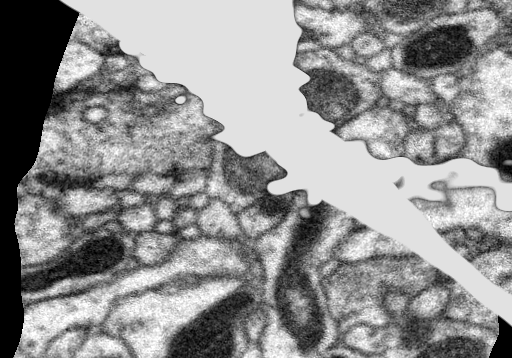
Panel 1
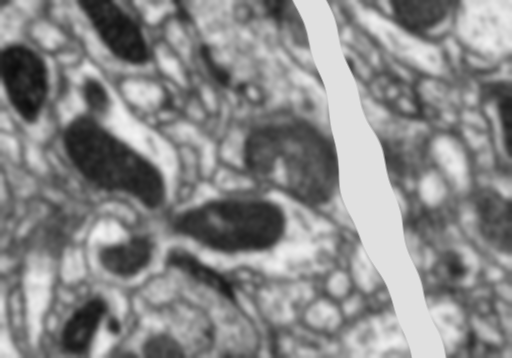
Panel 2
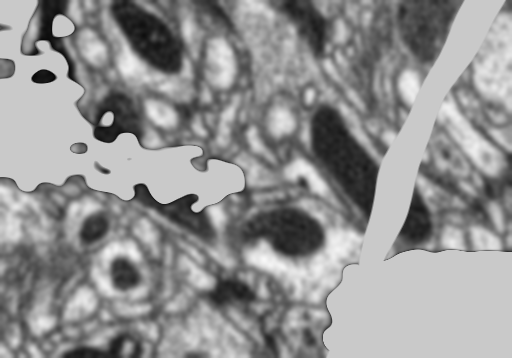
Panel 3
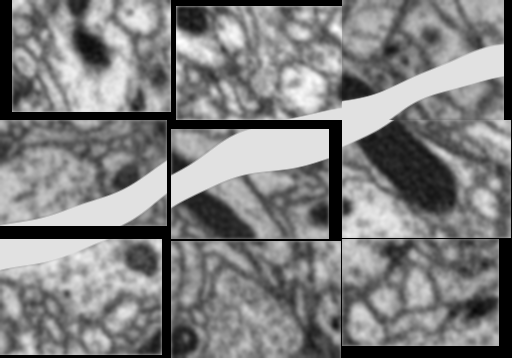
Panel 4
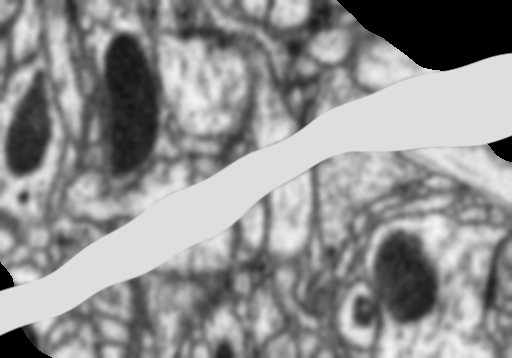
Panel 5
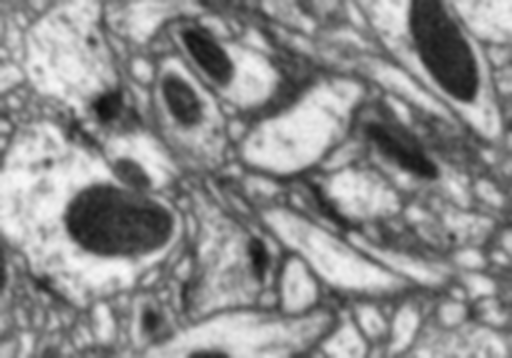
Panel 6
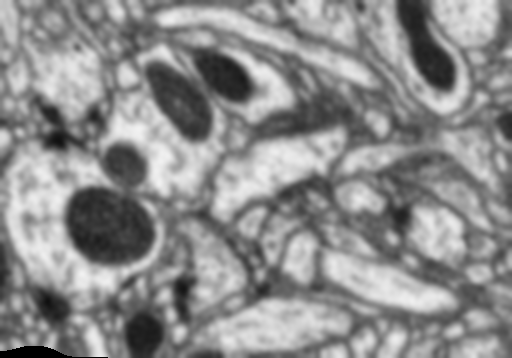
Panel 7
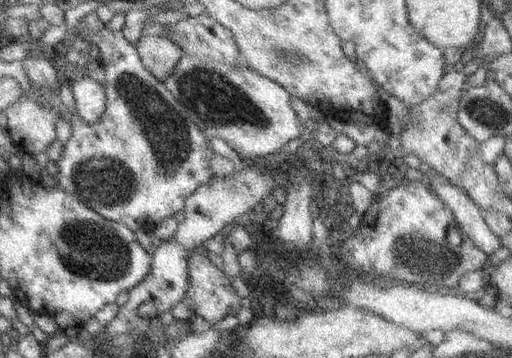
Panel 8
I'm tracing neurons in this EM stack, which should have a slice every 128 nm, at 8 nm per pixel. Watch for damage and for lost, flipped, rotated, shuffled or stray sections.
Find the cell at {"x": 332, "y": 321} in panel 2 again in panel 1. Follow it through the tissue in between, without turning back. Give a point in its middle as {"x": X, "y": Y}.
{"x": 449, "y": 140}

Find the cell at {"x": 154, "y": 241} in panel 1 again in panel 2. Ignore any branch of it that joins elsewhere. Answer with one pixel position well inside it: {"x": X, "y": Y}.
{"x": 144, "y": 94}

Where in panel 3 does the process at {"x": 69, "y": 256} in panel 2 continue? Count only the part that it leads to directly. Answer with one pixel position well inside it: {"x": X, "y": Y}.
{"x": 79, "y": 305}

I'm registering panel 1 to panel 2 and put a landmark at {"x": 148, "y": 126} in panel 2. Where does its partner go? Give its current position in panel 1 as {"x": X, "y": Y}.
{"x": 193, "y": 275}

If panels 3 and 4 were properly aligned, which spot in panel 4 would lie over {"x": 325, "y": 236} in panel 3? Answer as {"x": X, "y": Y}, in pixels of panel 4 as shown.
{"x": 361, "y": 211}

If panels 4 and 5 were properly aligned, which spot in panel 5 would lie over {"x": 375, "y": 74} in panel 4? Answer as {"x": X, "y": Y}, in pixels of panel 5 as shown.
{"x": 88, "y": 168}

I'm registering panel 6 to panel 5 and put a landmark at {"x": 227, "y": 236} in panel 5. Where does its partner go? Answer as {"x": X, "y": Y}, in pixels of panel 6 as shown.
{"x": 271, "y": 136}

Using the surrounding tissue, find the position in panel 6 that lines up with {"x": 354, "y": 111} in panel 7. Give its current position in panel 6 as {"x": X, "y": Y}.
{"x": 364, "y": 108}

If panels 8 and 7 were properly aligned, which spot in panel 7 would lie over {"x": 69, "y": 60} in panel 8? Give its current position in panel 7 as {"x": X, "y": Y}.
{"x": 98, "y": 36}

